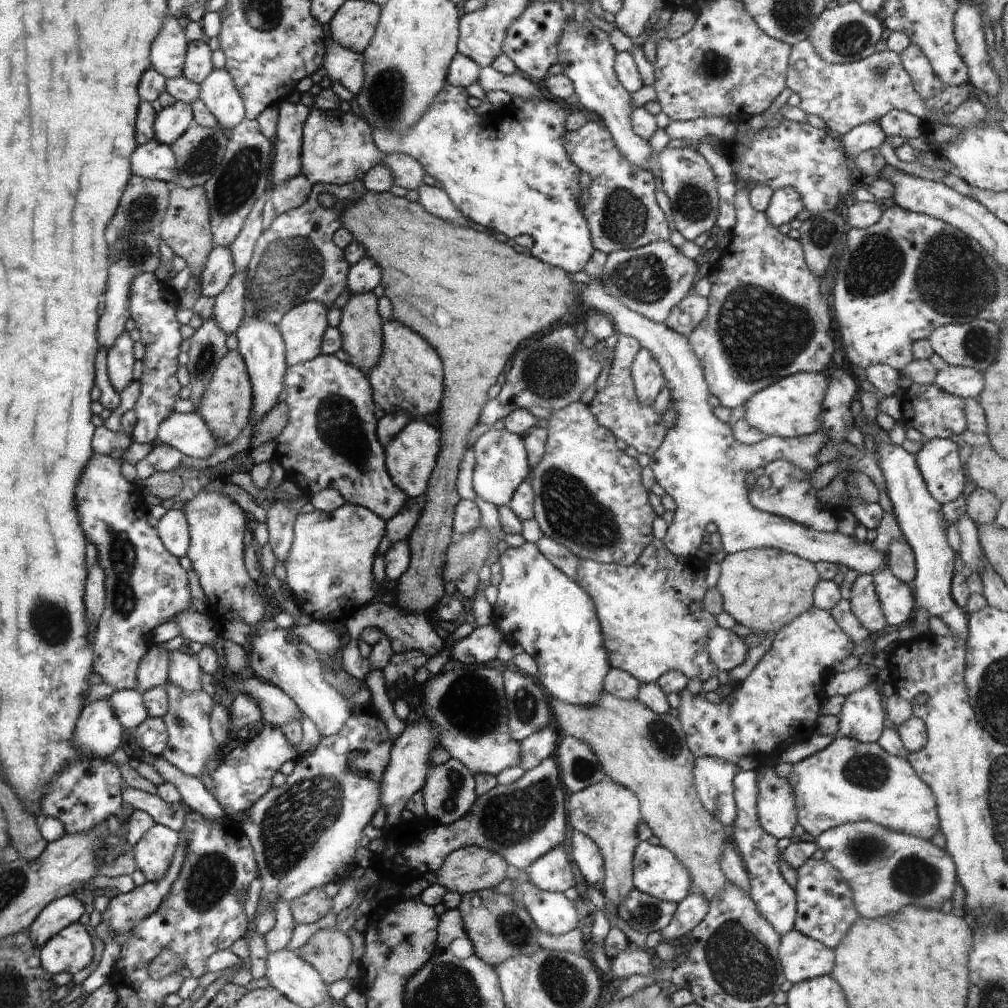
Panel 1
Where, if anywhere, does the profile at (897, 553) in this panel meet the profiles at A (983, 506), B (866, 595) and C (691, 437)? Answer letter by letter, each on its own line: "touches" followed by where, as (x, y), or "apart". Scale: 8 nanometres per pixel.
A: apart
B: apart
C: touches (886, 559)

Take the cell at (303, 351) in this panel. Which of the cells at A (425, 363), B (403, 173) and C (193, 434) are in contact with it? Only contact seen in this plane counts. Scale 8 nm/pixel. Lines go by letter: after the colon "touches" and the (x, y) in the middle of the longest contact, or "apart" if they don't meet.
A: apart
B: apart
C: apart

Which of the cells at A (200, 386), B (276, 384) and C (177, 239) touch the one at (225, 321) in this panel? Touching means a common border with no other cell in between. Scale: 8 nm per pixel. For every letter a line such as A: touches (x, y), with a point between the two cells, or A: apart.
A: touches (217, 323)
B: touches (239, 323)
C: apart

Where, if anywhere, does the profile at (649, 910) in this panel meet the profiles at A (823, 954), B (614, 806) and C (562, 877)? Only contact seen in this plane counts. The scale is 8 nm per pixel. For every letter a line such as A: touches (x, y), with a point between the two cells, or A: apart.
A: apart
B: touches (625, 897)
C: apart

